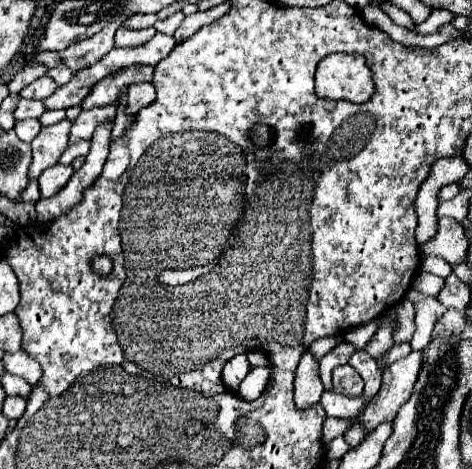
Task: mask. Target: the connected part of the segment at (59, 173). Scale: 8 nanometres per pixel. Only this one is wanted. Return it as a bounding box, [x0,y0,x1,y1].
[37,165,73,197]

